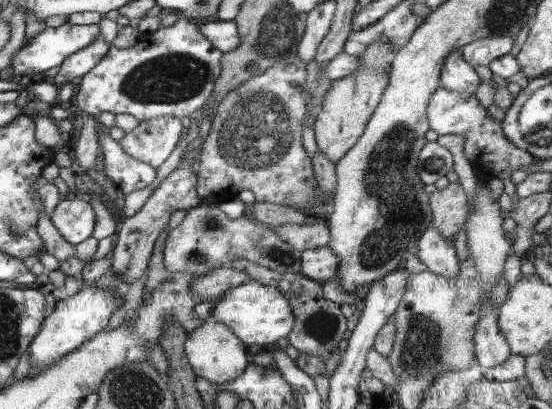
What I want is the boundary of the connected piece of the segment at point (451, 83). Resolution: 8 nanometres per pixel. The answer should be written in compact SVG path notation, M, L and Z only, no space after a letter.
M455 49L446 57L440 73L440 85L458 94L475 94L482 83L476 70L464 61L461 49Z

